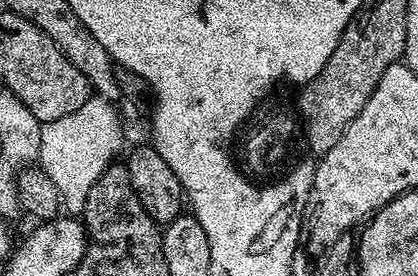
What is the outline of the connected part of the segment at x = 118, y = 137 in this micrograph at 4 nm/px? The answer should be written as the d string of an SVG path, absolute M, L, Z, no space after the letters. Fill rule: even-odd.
M93 96L88 98L86 104L82 104L82 108L78 108L75 112L69 112L59 120L41 125L42 144L38 165L46 172L46 176L50 176L50 180L54 180L54 188L58 188L58 196L65 211L83 211L86 200L90 196L90 188L94 188L98 176L102 176L102 172L106 172L106 168L117 161L116 153L119 152L120 145L124 142L124 130L120 127L120 114L114 107L116 106L111 101Z

